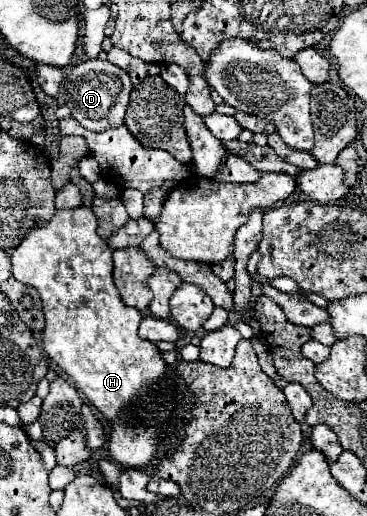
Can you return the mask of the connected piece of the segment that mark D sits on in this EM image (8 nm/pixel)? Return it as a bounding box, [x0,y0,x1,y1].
[63,59,131,131]

